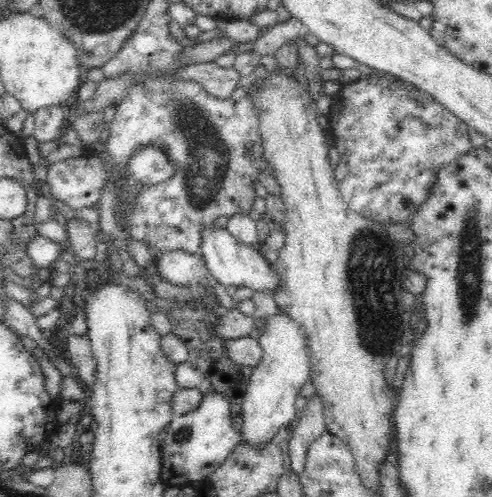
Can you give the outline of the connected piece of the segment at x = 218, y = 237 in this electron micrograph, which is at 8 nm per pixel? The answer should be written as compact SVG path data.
M213 222L204 224L204 228L200 230L199 252L211 276L226 287L230 284L248 286L253 290L266 290L266 292L272 293L272 290L276 290L276 286L280 284L280 277L278 277L274 265L266 261L255 246L240 242L228 232L227 228L216 226Z

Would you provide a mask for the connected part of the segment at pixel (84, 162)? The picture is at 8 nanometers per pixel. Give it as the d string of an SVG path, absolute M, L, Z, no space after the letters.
M85 153L78 158L66 158L48 164L45 184L49 188L53 202L62 202L80 217L82 207L94 205L101 199L102 188L106 186L106 169L102 167L100 157Z

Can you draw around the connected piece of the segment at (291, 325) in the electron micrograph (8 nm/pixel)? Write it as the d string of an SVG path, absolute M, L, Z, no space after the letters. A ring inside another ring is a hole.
M280 309L273 316L266 315L260 322L258 345L261 349L260 363L252 368L249 384L242 402L243 423L241 438L254 447L260 447L271 440L276 431L287 426L298 414L296 397L303 385L312 382L312 358L308 353L308 340L300 325L288 313Z

